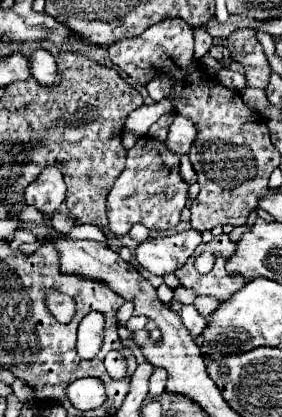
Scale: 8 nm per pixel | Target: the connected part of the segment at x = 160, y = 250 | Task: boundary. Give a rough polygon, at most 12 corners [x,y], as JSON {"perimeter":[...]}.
{"perimeter":[[188,229],[144,241],[134,255],[152,275],[180,269],[200,243]]}

